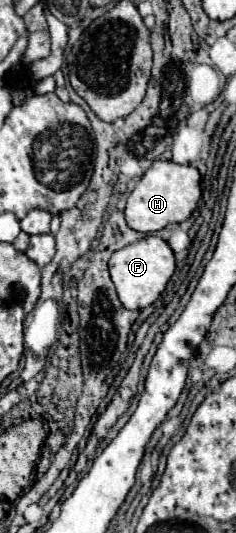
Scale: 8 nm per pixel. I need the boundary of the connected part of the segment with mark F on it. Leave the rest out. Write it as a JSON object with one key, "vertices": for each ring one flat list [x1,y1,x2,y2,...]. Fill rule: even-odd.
{"vertices":[[149,235,137,243,131,243,115,251,109,259,109,273,117,287,119,301,123,303,125,309,145,309,147,305,155,303,155,299,167,287,173,271,175,271,175,255,167,245,167,241,155,235]]}

